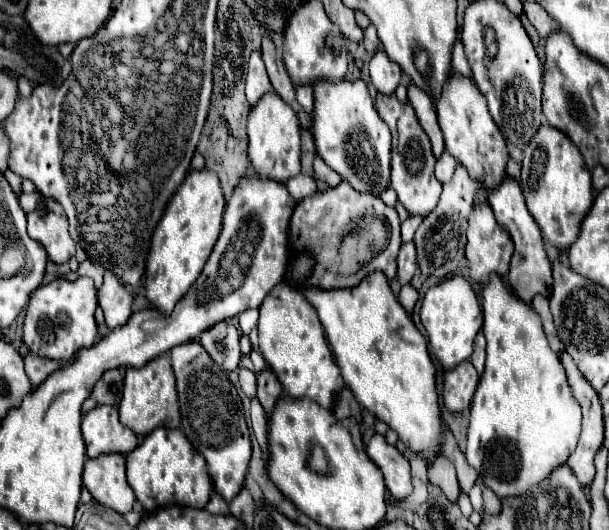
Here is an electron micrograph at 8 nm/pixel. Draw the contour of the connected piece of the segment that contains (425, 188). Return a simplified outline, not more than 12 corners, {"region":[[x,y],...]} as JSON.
{"region":[[378,95],[392,131],[390,187],[426,217],[442,185],[436,157],[410,103]]}

